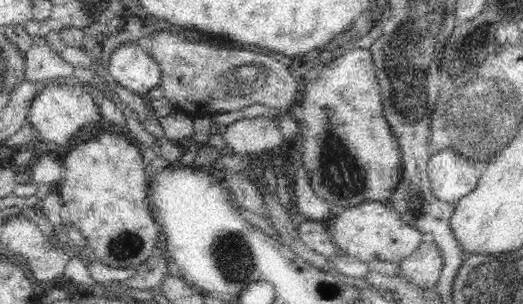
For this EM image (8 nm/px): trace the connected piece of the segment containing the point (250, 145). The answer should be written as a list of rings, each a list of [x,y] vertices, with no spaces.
[[[253,117],[234,121],[223,133],[225,146],[234,154],[254,155],[258,152],[277,149],[284,137],[276,119]]]

